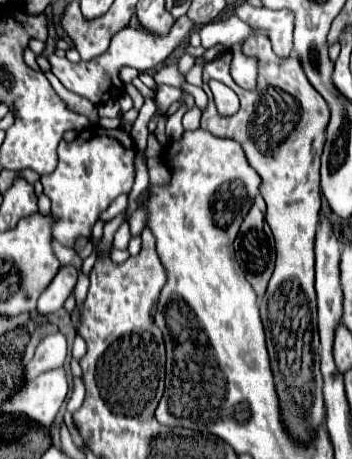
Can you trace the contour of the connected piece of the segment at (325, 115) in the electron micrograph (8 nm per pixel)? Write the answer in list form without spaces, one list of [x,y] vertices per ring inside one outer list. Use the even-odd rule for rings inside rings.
[[[253,36],[245,40],[243,44],[243,54],[247,56],[257,56],[261,60],[261,80],[259,88],[255,92],[247,92],[239,88],[233,78],[229,76],[229,64],[231,64],[231,50],[225,50],[219,58],[211,60],[205,64],[203,70],[203,90],[209,94],[209,104],[201,112],[201,128],[207,128],[211,134],[223,136],[223,138],[233,138],[237,140],[245,154],[249,164],[257,170],[257,174],[263,180],[261,194],[267,202],[267,222],[273,230],[275,244],[277,244],[277,262],[275,262],[275,272],[269,280],[269,288],[265,296],[261,298],[260,317],[267,332],[267,348],[273,364],[273,374],[275,374],[275,384],[277,384],[277,394],[281,400],[281,410],[283,410],[283,420],[291,434],[299,440],[309,440],[315,432],[315,428],[325,422],[325,404],[323,404],[323,392],[321,392],[321,372],[319,372],[319,336],[317,336],[317,302],[315,302],[315,230],[319,224],[319,211],[321,209],[320,190],[320,158],[325,144],[325,130],[329,124],[329,106],[325,98],[309,84],[301,58],[291,52],[291,56],[281,58],[273,52],[269,38],[265,36]],[[215,78],[229,88],[233,88],[239,94],[241,100],[241,110],[233,116],[221,116],[213,104],[211,90],[207,82]]]

